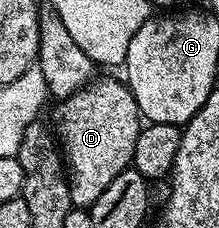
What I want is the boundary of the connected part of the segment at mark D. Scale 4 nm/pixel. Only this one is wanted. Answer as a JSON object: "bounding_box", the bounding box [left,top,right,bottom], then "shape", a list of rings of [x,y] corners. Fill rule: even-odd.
{"bounding_box":[56,78,142,208],"shape":[[[95,78],[57,105],[56,133],[66,160],[73,208],[91,208],[98,196],[132,163],[134,146],[142,128],[140,109],[123,80]]]}

